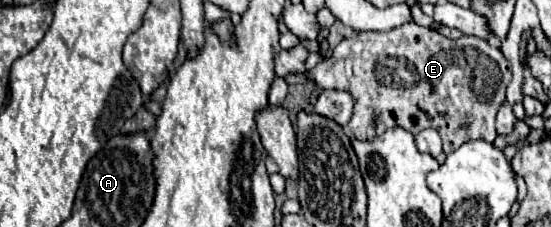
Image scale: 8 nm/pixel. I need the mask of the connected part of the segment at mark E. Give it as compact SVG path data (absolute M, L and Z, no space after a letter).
M409 22L389 32L357 32L355 36L341 40L333 54L309 72L309 80L317 82L321 88L347 90L353 96L353 116L347 124L351 138L373 140L373 136L395 126L401 126L411 134L433 128L443 138L443 152L451 154L469 140L495 140L495 116L497 108L505 102L503 96L511 82L511 64L497 44L489 44L475 36L451 40L437 30Z

